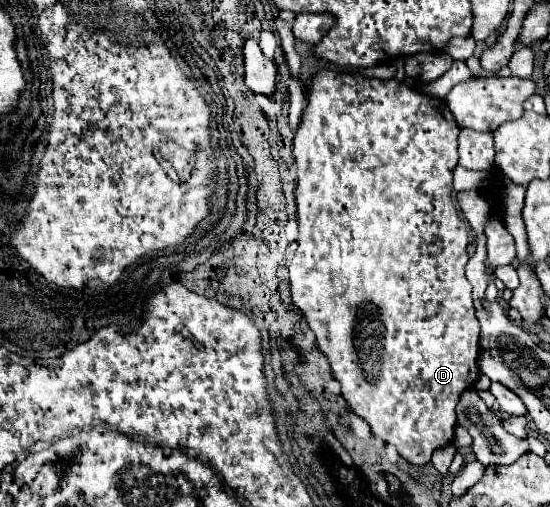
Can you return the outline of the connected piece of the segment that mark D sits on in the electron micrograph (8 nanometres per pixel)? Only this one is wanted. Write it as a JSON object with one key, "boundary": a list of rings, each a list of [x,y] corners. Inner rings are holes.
{"boundary":[[[319,70],[307,84],[307,106],[301,114],[301,124],[293,138],[293,158],[297,172],[297,222],[299,240],[297,252],[289,266],[291,296],[295,306],[307,318],[309,328],[317,336],[319,350],[329,358],[333,376],[341,382],[341,394],[351,406],[351,410],[365,418],[371,432],[383,442],[393,444],[397,452],[409,464],[427,464],[435,448],[453,442],[455,434],[455,406],[465,388],[475,384],[479,376],[477,352],[479,352],[479,320],[475,316],[475,306],[471,300],[471,284],[465,278],[467,254],[467,226],[459,218],[453,206],[453,170],[457,166],[457,134],[459,126],[449,112],[445,100],[423,94],[415,88],[397,82],[397,78],[365,78],[361,74],[345,74],[335,70]]]}

